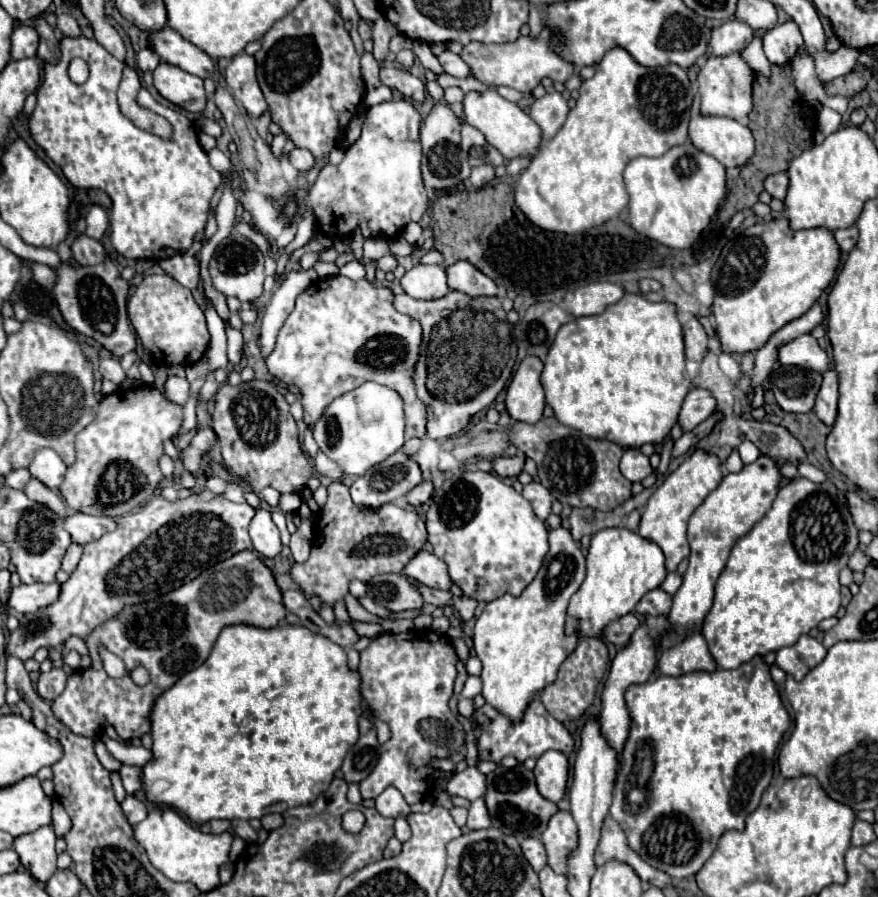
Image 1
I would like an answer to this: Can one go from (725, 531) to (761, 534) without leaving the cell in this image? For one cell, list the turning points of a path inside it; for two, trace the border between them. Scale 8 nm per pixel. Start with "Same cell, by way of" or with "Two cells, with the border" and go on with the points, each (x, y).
Two cells, with the border (711, 610), (715, 584), (721, 572), (725, 569), (733, 546), (745, 534), (748, 534), (753, 529), (753, 526), (765, 516), (773, 505), (780, 489)

